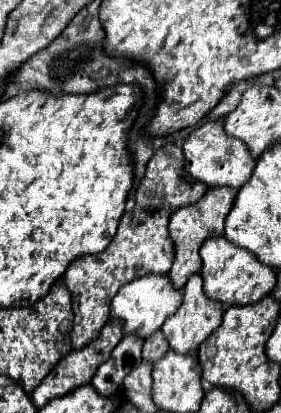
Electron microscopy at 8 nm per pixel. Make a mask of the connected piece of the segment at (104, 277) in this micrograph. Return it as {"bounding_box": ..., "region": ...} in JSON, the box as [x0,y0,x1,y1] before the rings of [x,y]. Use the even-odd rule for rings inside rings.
{"bounding_box":[64,143,208,349],"region":[[[174,143],[160,147],[150,159],[146,167],[146,175],[136,189],[134,197],[136,205],[132,211],[124,213],[114,241],[102,253],[76,259],[64,273],[64,281],[68,291],[72,293],[72,305],[74,305],[74,327],[70,333],[74,349],[82,349],[96,339],[96,335],[108,321],[110,301],[122,285],[126,285],[134,277],[142,277],[148,273],[164,275],[170,271],[174,261],[174,243],[168,233],[170,217],[180,207],[196,203],[208,191],[204,185],[192,183],[192,179],[184,175],[182,165],[184,165],[184,155],[180,147],[176,147]]]}

